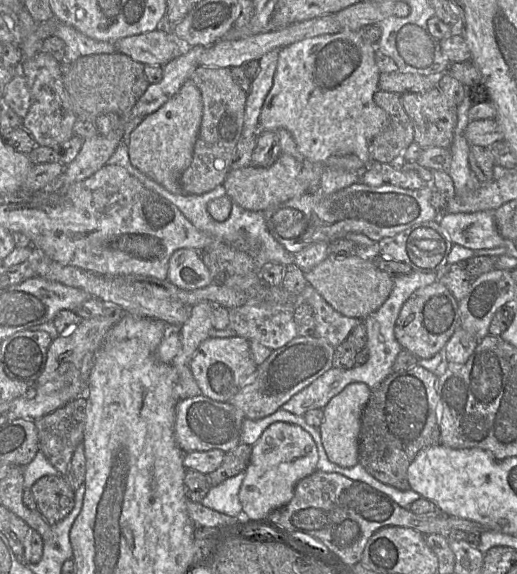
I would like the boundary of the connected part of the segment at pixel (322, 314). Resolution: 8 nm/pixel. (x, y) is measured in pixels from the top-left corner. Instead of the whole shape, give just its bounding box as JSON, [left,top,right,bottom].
[300,285,363,348]

